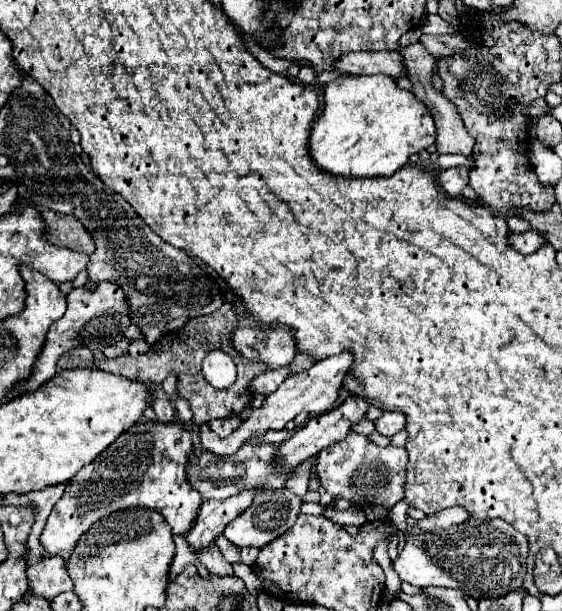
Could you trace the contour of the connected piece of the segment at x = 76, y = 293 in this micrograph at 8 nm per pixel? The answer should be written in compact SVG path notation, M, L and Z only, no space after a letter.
M97 282L95 288L73 288L67 296L67 312L63 318L59 318L51 330L47 332L45 346L41 350L39 362L35 364L35 370L31 378L23 384L23 392L37 390L43 382L51 380L55 376L55 366L61 354L67 354L69 350L87 346L91 352L99 354L113 342L123 338L123 330L131 326L131 316L129 316L129 302L123 292L123 288L117 282Z

